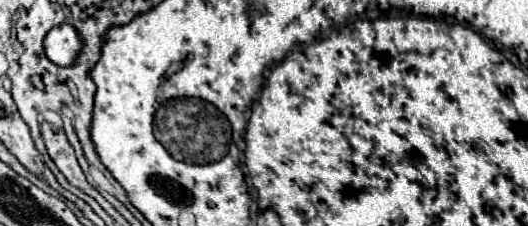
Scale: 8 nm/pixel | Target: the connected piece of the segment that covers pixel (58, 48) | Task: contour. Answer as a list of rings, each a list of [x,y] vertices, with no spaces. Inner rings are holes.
[[[66,23],[52,27],[44,37],[46,57],[56,65],[72,65],[80,47],[82,47],[82,41],[78,39],[76,29]]]

